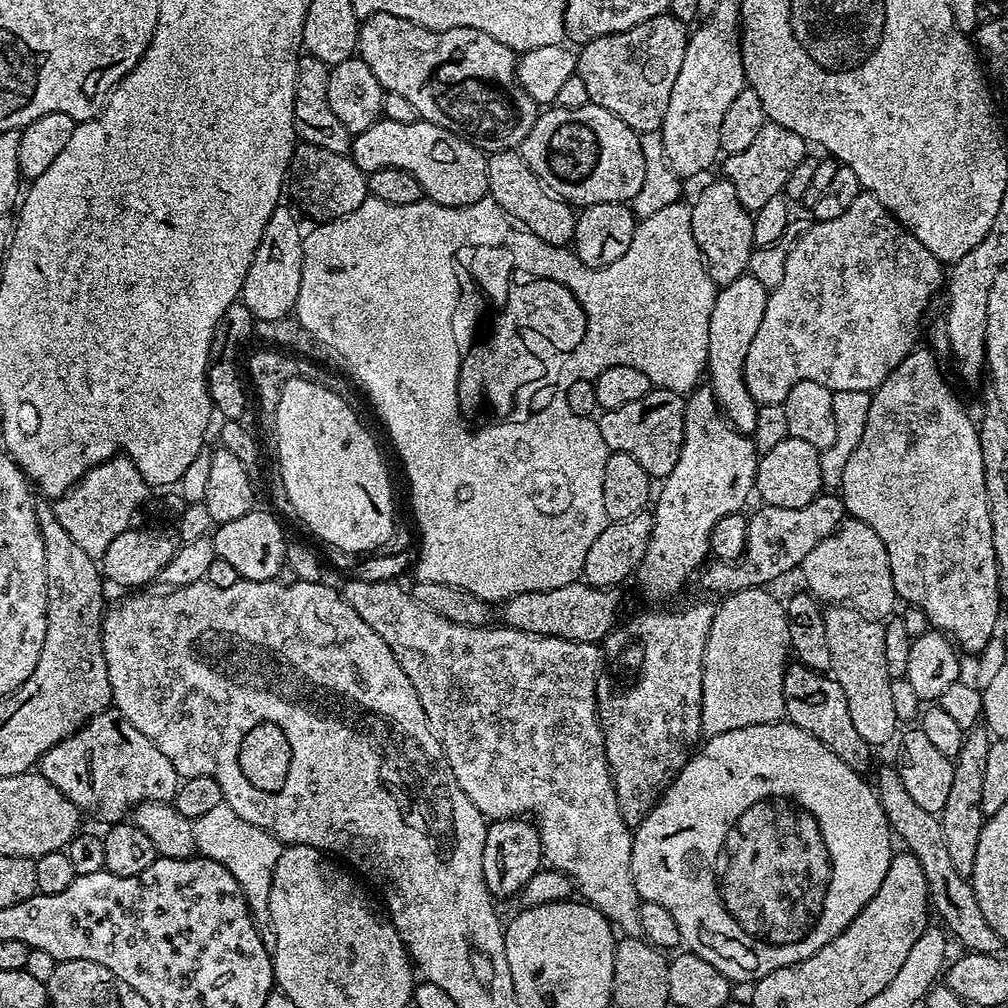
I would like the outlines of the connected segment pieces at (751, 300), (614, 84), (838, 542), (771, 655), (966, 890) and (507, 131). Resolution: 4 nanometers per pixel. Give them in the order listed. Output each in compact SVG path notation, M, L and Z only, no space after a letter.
M744 273L734 282L723 285L714 295L708 311L707 330L705 332L705 352L707 354L706 380L716 400L719 411L732 427L751 435L756 421L757 403L746 390L744 380L744 360L746 350L752 341L754 332L762 320L767 287L752 273Z
M659 14L638 22L628 32L615 32L587 41L576 56L575 75L582 78L591 103L610 110L638 134L657 131L667 104L667 93L681 66L689 33L681 20Z
M842 519L839 527L802 558L798 572L804 575L803 587L817 601L828 600L824 602L855 608L869 618L884 616L898 604L882 538L878 538L878 534L861 520Z
M767 587L743 588L723 597L724 600L712 614L712 628L708 631L708 644L704 647L702 663L702 692L704 701L700 704L700 724L705 733L715 734L751 724L766 724L775 721L778 710L783 709L784 670L788 623L784 618L784 604L768 593Z
M884 770L880 781L874 784L874 791L877 801L880 803L881 810L887 820L887 827L897 832L905 840L907 851L913 852L918 858L918 862L924 871L924 877L928 883L928 899L930 908L940 915L939 923L945 929L956 935L956 940L970 952L990 952L999 953L1002 948L1000 936L984 918L982 912L978 910L978 904L972 894L972 887L967 879L960 877L961 872L952 859L948 857L942 845L940 845L940 821L937 813L922 810L910 794L906 794L906 786L897 778L895 772Z
M372 10L359 21L356 52L360 60L370 66L384 91L402 94L402 98L414 106L419 119L442 126L481 150L500 150L507 145L504 143L516 128L516 112L508 105L508 83L514 80L516 56L512 49L502 46L502 42L490 38L490 34L482 34L482 30L470 26L415 24L400 15Z

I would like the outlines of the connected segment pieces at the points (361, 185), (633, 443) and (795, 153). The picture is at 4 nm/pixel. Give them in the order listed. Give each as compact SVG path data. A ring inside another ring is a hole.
M300 142L293 147L288 163L286 196L287 199L289 196L293 200L291 203L297 209L300 207L312 222L327 222L350 214L359 204L369 199L368 177L352 161L351 155L322 150L322 146Z
M653 387L624 406L601 411L598 427L602 442L606 442L609 452L630 454L630 458L634 458L634 462L638 462L649 477L666 477L674 468L684 437L684 401L681 393Z
M765 122L762 130L754 134L754 142L746 146L746 150L731 153L724 164L723 175L736 191L736 198L743 208L757 210L771 200L772 196L780 196L785 187L789 172L806 155L806 141L800 133L786 130L784 124Z

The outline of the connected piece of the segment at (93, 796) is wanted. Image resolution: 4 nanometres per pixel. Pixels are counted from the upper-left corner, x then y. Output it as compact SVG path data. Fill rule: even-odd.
M115 710L99 712L83 728L46 750L38 761L38 771L76 808L89 808L107 822L123 821L132 809L147 800L167 801L175 796L178 783L170 758Z

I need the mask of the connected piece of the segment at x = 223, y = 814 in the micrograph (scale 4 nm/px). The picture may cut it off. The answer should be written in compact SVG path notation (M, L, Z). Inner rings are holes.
M223 802L196 817L192 830L199 855L221 864L234 878L234 882L239 884L246 900L267 901L273 866L280 849L270 833L258 826L250 826L250 822L238 818L238 814L234 814L234 810L230 810Z

